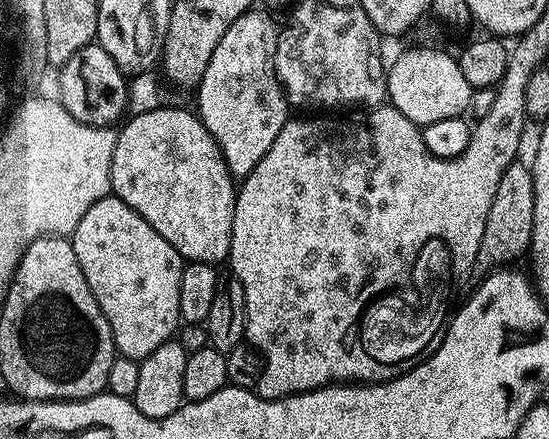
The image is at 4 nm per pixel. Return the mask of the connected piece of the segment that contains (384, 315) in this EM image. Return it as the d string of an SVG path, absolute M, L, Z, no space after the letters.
M506 79L501 82L495 95L495 107L491 107L491 111L487 111L487 115L476 118L475 124L472 126L473 134L467 143L467 151L463 151L463 155L452 157L451 159L439 159L435 155L431 155L423 143L421 129L418 125L411 123L411 119L407 119L407 115L403 115L398 109L394 109L392 105L382 103L362 113L365 113L362 117L333 117L337 115L294 116L286 121L283 131L279 131L279 135L275 135L275 143L271 143L267 155L263 155L263 159L259 159L257 166L243 178L237 189L237 202L235 203L235 215L233 216L233 226L231 227L231 247L229 248L227 265L233 276L239 279L239 283L243 283L243 299L245 300L244 340L252 345L263 358L261 378L255 390L263 399L274 401L280 397L289 397L292 393L305 393L308 389L321 389L325 385L334 383L380 383L389 381L393 377L400 377L402 373L413 369L417 362L422 360L423 355L428 354L434 348L435 338L438 336L439 330L447 317L445 305L441 302L441 297L451 296L453 288L457 285L457 280L468 269L472 270L476 266L477 256L479 255L479 243L483 243L483 227L487 227L487 211L491 211L491 199L495 199L495 187L499 187L499 179L503 179L503 171L508 165L518 160L520 153L517 152L521 149L521 136L524 135L525 124L527 124L525 115L525 82L521 79L518 79L518 81Z

